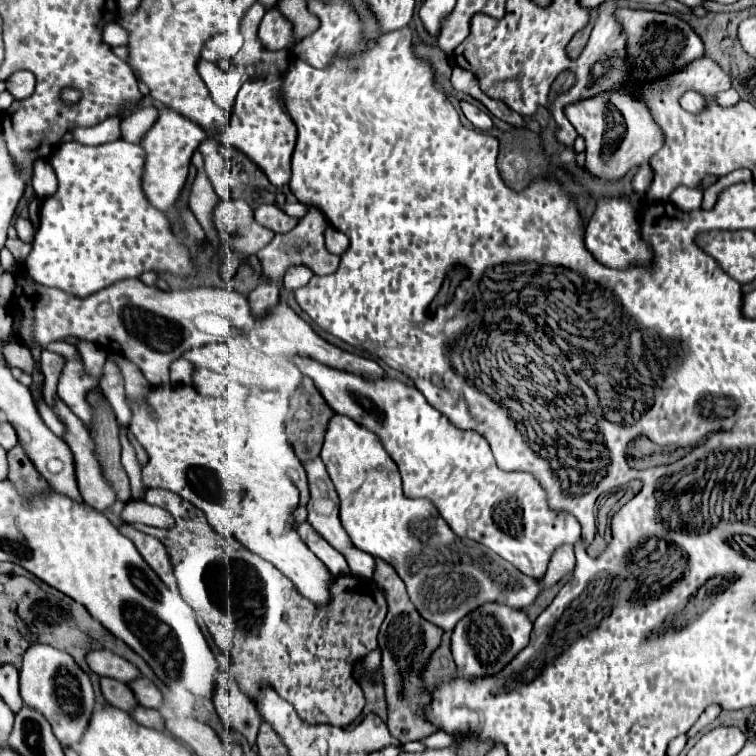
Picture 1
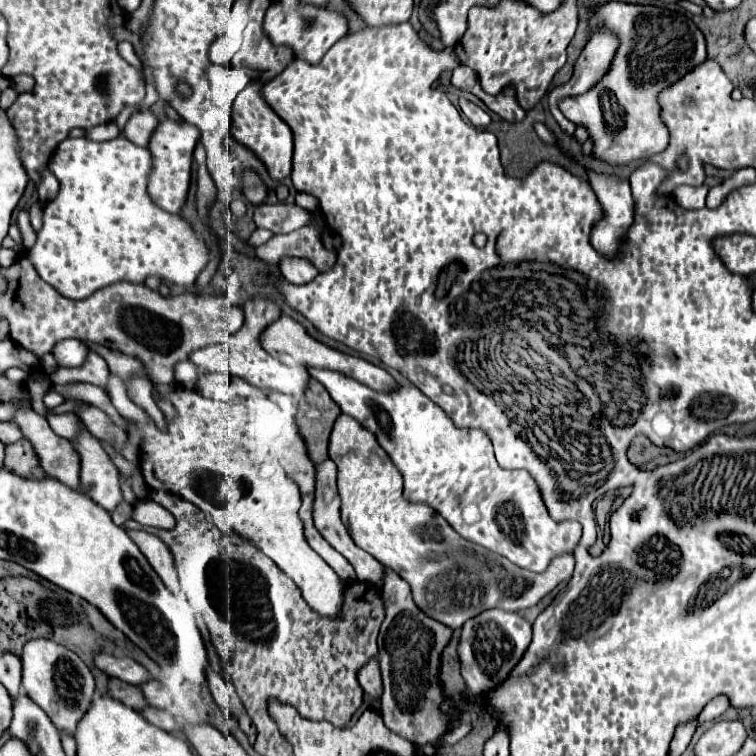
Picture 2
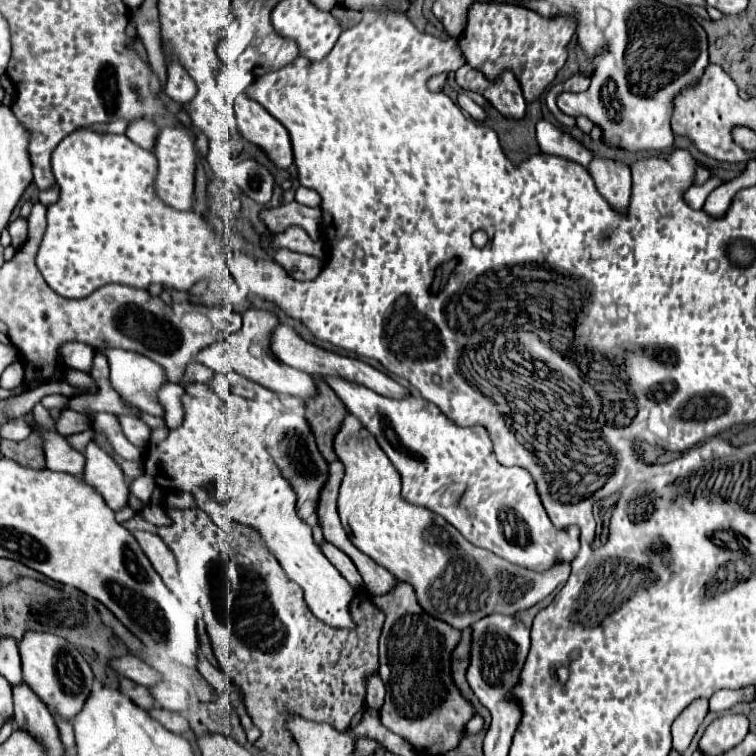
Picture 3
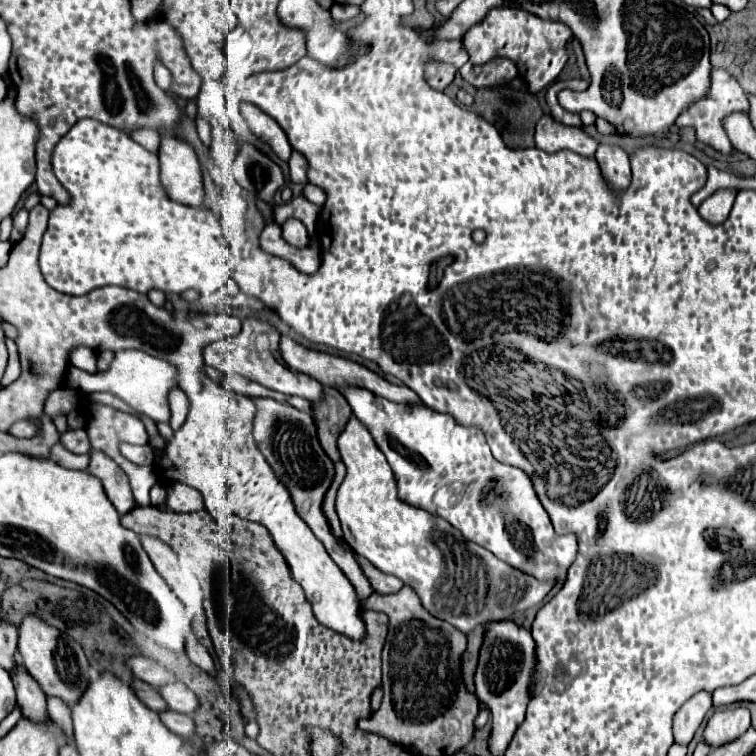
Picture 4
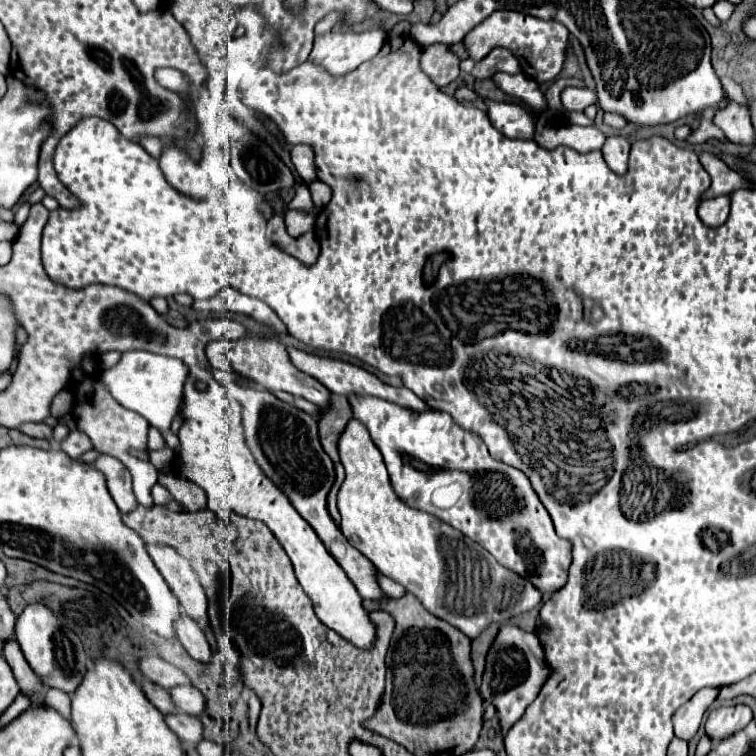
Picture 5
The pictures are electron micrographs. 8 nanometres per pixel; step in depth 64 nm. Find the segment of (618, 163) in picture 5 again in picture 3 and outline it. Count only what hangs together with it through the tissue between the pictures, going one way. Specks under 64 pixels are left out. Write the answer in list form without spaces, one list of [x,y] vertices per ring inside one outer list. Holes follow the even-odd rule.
[[[594,158],[588,164],[588,172],[592,172],[596,190],[608,200],[608,204],[612,204],[616,212],[624,212],[630,200],[630,168],[614,160]]]

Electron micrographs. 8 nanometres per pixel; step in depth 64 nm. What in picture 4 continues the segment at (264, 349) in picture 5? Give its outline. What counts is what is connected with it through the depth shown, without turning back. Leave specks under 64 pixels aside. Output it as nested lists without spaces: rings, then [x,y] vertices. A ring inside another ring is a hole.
[[[246,318],[240,334],[208,344],[202,352],[202,358],[204,358],[206,366],[220,370],[224,376],[240,374],[248,380],[254,380],[254,382],[258,382],[270,390],[282,392],[286,396],[300,396],[300,398],[306,398],[310,402],[320,400],[322,398],[322,386],[314,378],[310,378],[302,372],[296,372],[296,370],[288,368],[288,364],[284,364],[282,356],[278,354],[278,336],[280,334],[272,324],[262,322],[262,320],[254,320],[254,318]]]

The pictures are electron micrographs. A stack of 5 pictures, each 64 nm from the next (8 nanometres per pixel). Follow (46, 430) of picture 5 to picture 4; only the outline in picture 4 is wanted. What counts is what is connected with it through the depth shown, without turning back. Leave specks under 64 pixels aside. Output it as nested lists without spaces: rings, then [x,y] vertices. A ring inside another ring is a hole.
[[[20,420],[20,422],[12,424],[12,428],[8,428],[8,434],[18,436],[18,438],[32,438],[36,432],[38,432],[38,428],[30,420]]]

